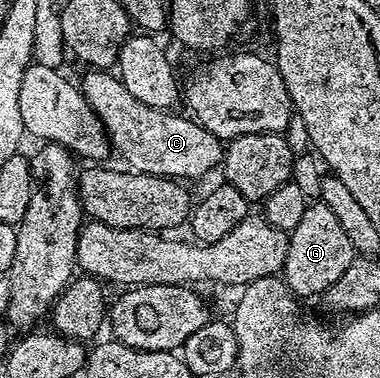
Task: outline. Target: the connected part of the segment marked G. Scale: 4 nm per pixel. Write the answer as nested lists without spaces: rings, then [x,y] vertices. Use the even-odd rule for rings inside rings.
[[[321,201],[308,202],[301,221],[289,231],[289,242],[285,253],[285,265],[281,278],[287,284],[287,290],[300,300],[306,301],[310,295],[322,296],[345,269],[356,259],[353,241],[349,241],[348,234],[337,221],[333,209]]]

